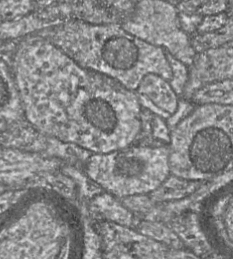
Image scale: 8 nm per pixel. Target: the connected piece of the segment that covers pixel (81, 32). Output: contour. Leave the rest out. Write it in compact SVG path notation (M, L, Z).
M72 19L53 31L49 41L72 58L80 67L105 74L119 81L125 88L137 91L143 77L149 73L159 75L168 82L173 76L172 68L165 57L165 50L127 33L120 23L93 25Z

